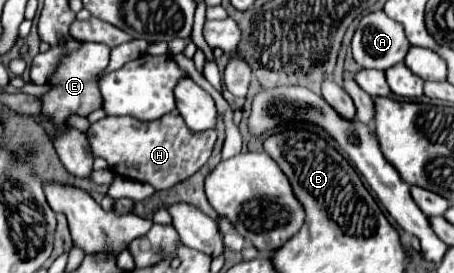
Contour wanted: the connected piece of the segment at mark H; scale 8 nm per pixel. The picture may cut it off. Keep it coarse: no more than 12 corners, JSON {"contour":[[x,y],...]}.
{"contour":[[179,111],[103,117],[87,137],[115,175],[157,191],[197,173],[215,131]]}

